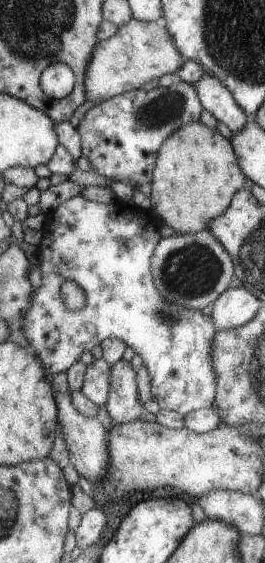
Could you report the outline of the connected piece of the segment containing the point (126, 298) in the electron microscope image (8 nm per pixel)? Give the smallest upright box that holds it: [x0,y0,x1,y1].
[22,194,216,416]

